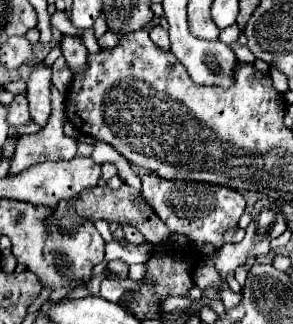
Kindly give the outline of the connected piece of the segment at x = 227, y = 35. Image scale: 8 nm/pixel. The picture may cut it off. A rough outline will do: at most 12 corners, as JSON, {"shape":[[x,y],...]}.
{"shape":[[230,24],[220,32],[220,42],[234,44],[240,36],[240,26]]}

